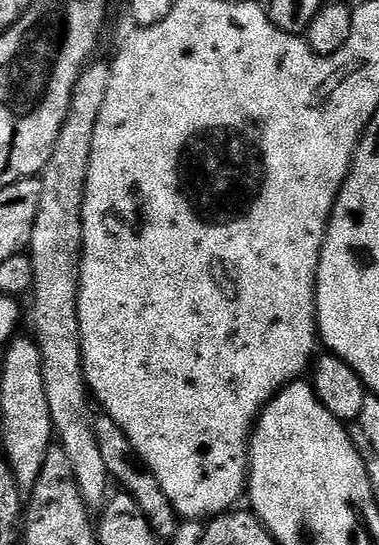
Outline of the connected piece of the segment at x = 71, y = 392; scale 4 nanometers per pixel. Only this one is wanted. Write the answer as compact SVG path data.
M90 62L81 72L79 82L75 82L75 90L71 94L71 106L67 110L67 118L63 122L63 130L55 142L55 150L40 174L43 186L43 198L39 198L39 214L35 218L35 230L31 234L31 242L27 254L33 263L33 332L37 341L37 349L41 355L43 366L43 390L47 390L47 406L51 406L53 430L59 447L71 458L71 470L75 470L75 482L79 482L79 494L83 494L83 502L89 507L90 513L100 513L111 495L111 481L107 474L107 465L103 463L97 435L93 429L93 420L89 416L91 393L85 382L85 359L81 353L81 327L79 326L79 286L81 285L81 243L83 242L83 198L87 170L91 162L91 146L95 138L95 126L99 122L99 114L103 110L103 102L107 102L107 90L111 90L111 67L108 63Z

